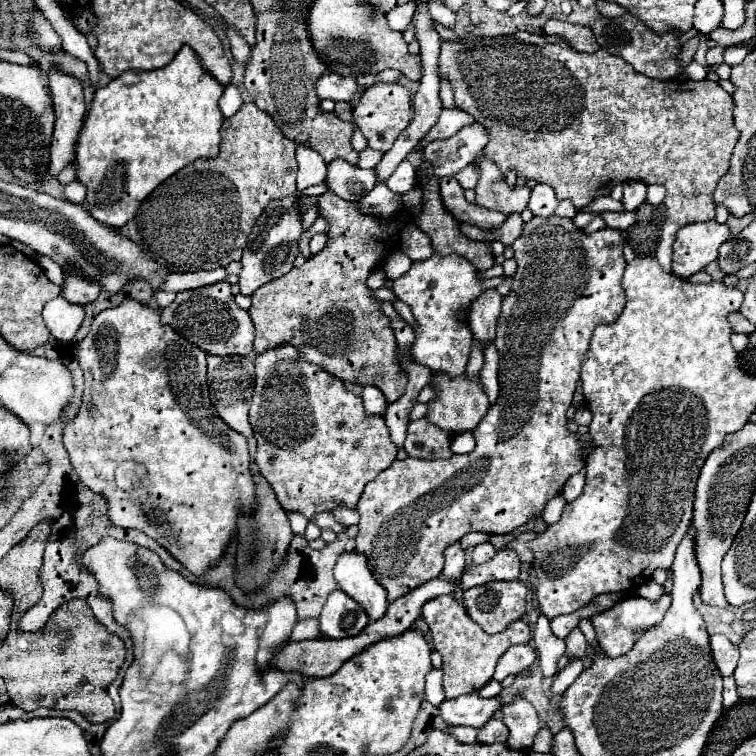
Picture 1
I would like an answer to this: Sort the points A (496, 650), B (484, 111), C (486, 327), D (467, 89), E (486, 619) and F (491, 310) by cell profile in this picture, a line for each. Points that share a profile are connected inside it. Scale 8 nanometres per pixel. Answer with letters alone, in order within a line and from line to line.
A
B D
C F
E

